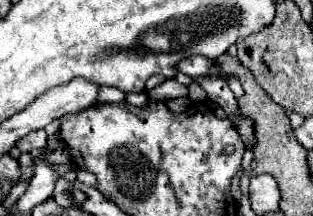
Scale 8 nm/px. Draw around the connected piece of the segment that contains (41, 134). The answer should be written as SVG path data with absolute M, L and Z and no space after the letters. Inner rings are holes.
M38 129L38 131L30 131L26 137L16 141L16 147L24 153L28 151L36 151L36 149L44 149L46 147L46 131Z

